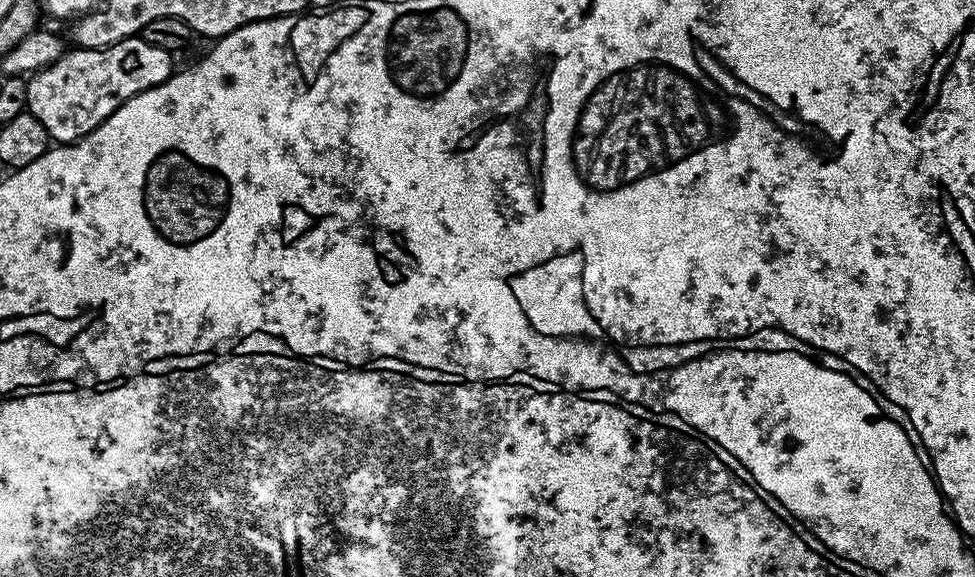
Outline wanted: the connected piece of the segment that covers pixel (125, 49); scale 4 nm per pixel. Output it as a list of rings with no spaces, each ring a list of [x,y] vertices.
[[[129,36],[128,39],[119,40],[105,48],[73,47],[65,51],[64,56],[58,58],[58,62],[54,62],[49,68],[43,68],[41,72],[31,73],[27,77],[26,111],[38,118],[38,122],[42,122],[42,126],[48,131],[49,141],[57,145],[75,144],[77,140],[90,134],[90,130],[97,128],[110,113],[118,110],[120,104],[134,98],[139,92],[145,92],[169,80],[174,71],[172,59],[173,53],[158,46],[150,46],[150,42],[140,39],[139,36]]]

